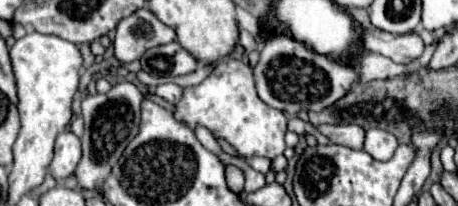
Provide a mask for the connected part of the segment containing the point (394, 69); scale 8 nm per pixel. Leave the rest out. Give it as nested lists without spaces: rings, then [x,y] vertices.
[[[437,44],[427,46],[423,56],[419,60],[415,60],[413,64],[395,64],[393,60],[385,58],[381,54],[367,54],[361,58],[361,82],[369,82],[369,80],[377,80],[377,78],[393,78],[393,76],[415,72],[421,66],[429,64],[435,46]]]

